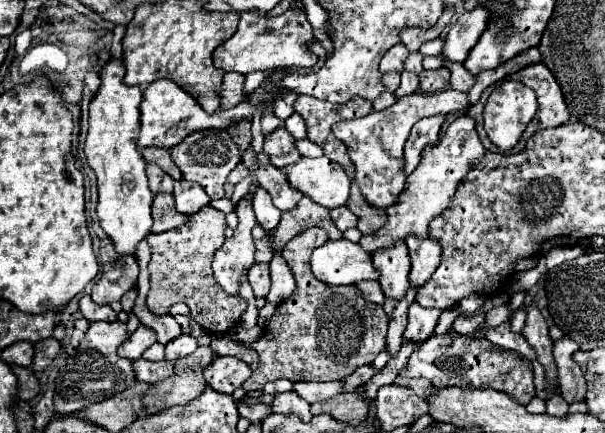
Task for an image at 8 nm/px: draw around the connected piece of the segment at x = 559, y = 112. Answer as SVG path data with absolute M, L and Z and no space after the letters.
M543 63L529 65L507 79L511 81L521 81L523 85L531 87L537 93L539 109L533 117L533 123L527 127L527 137L531 137L537 131L549 129L549 127L559 127L569 121L569 109L565 103L565 97L561 93L561 87L557 85L555 77Z

